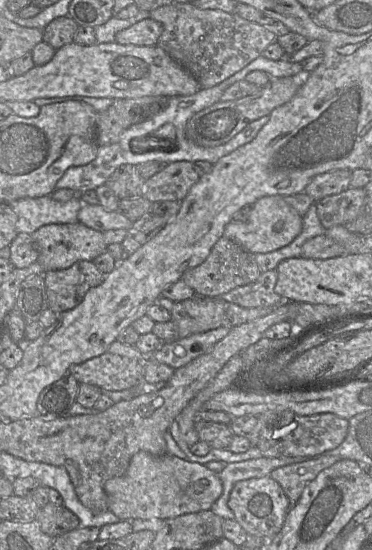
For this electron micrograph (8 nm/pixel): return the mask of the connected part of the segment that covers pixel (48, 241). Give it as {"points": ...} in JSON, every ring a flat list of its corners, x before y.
{"points":[[79,222,44,225,31,235,39,253,37,261,41,264,44,272,67,269,82,260,93,261,97,256,106,252,108,246,102,232]]}

